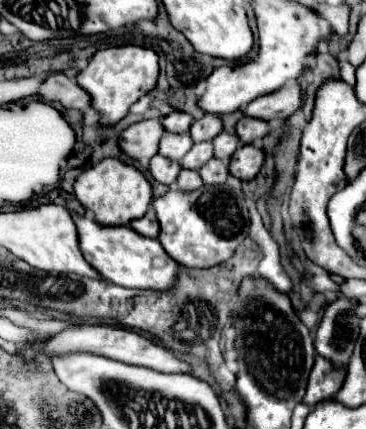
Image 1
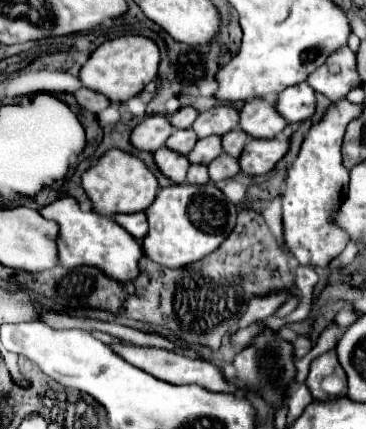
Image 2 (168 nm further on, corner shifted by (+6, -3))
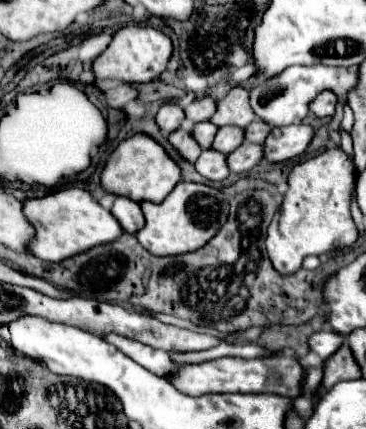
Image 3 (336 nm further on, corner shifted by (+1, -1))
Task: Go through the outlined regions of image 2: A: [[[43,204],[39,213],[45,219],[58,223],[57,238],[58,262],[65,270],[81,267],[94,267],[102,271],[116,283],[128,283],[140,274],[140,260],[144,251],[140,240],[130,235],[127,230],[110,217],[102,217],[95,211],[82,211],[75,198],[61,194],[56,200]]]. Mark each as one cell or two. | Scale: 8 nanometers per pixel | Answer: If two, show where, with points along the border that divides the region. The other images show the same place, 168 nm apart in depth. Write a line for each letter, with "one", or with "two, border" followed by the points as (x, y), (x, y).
A: one

